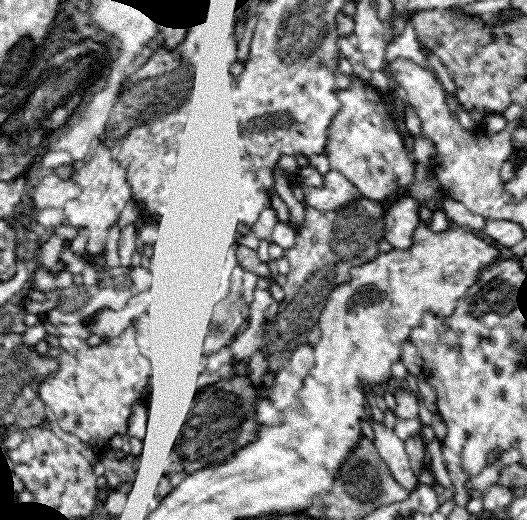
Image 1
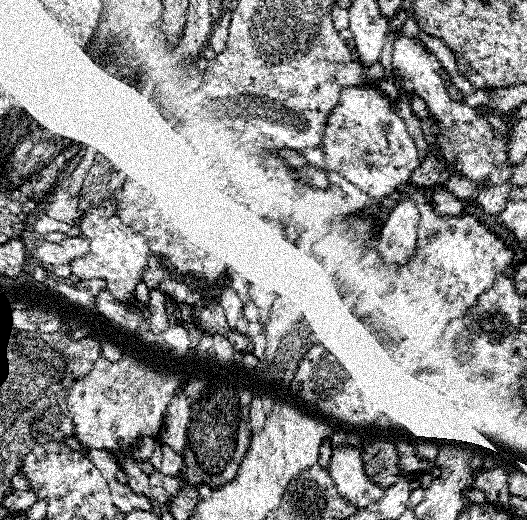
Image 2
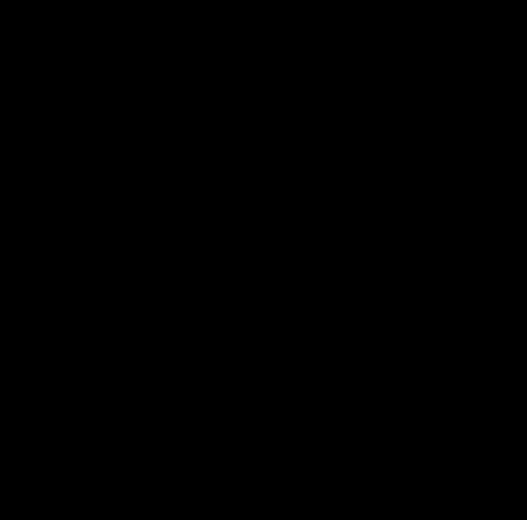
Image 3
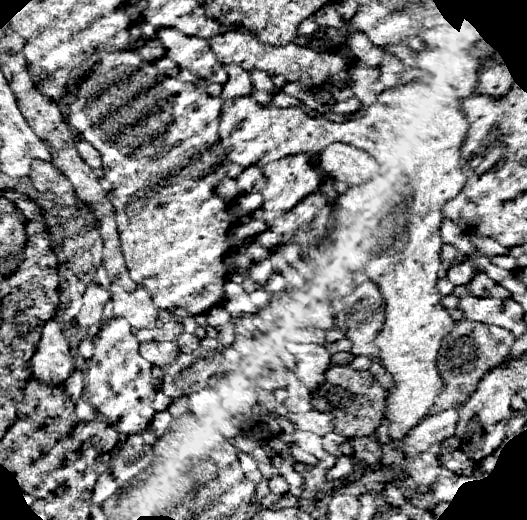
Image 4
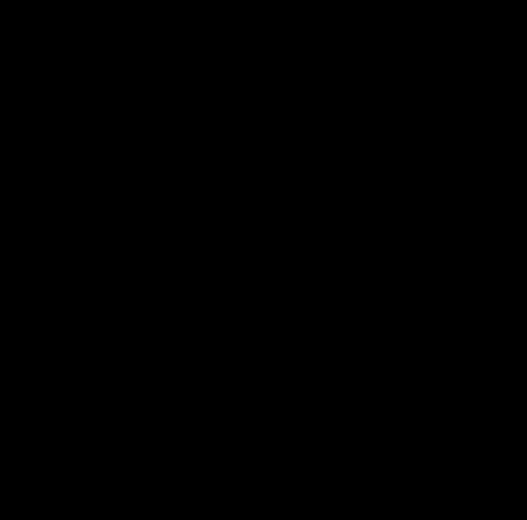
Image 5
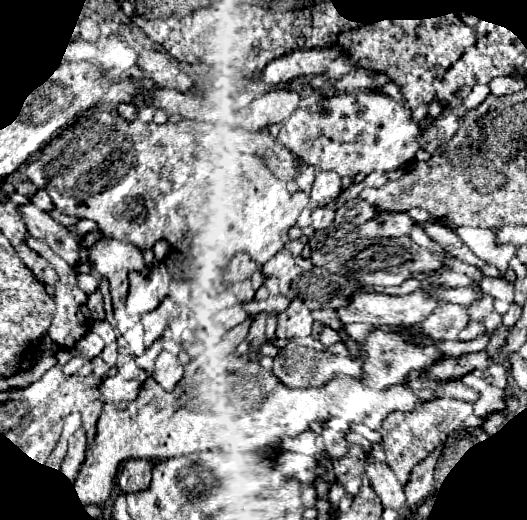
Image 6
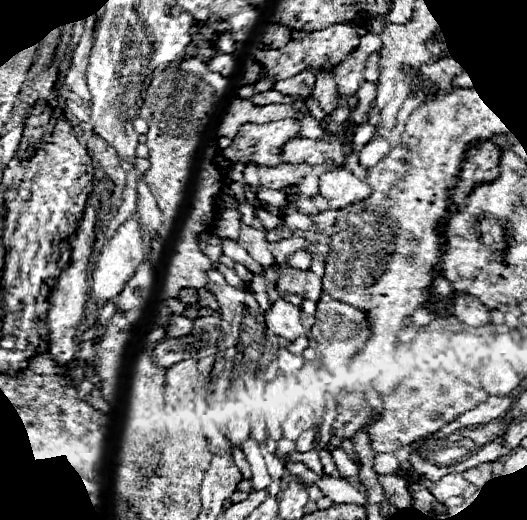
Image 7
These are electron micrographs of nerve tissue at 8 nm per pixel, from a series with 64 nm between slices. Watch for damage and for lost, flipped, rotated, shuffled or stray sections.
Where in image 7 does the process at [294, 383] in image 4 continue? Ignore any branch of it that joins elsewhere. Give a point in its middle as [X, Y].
[276, 469]

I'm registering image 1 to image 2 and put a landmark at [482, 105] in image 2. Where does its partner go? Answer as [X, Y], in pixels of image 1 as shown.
[472, 134]

